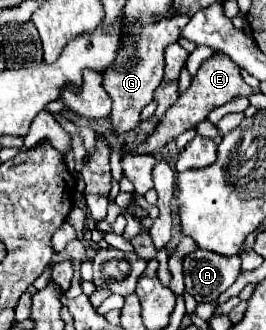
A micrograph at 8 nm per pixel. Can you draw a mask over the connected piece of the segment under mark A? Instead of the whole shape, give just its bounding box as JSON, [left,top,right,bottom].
[183,250,241,302]

